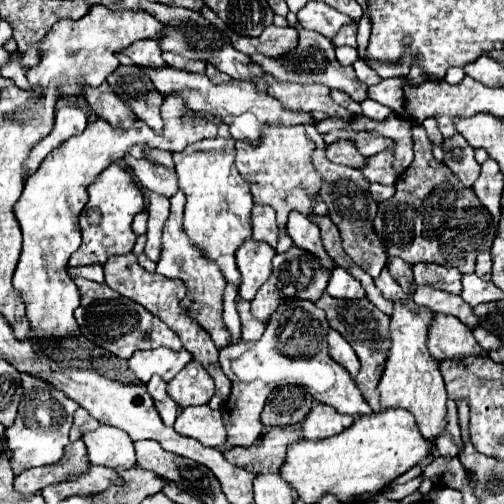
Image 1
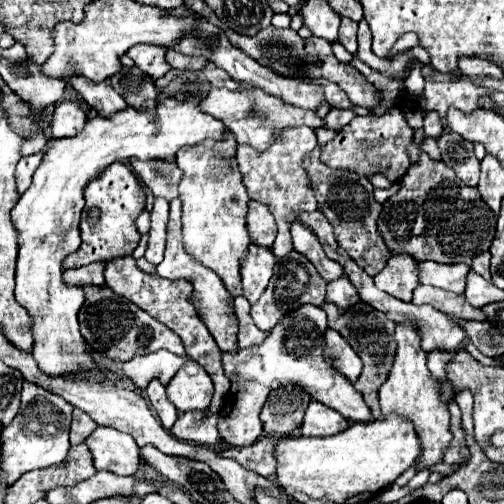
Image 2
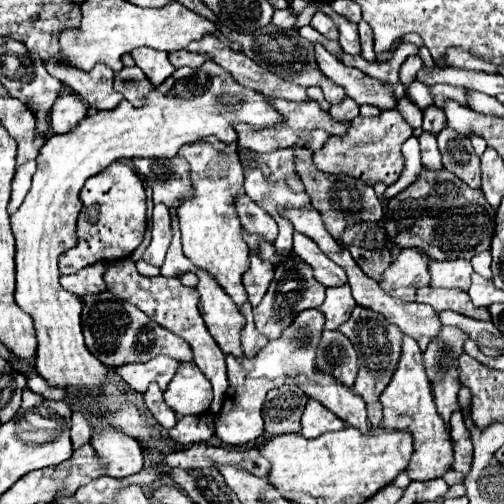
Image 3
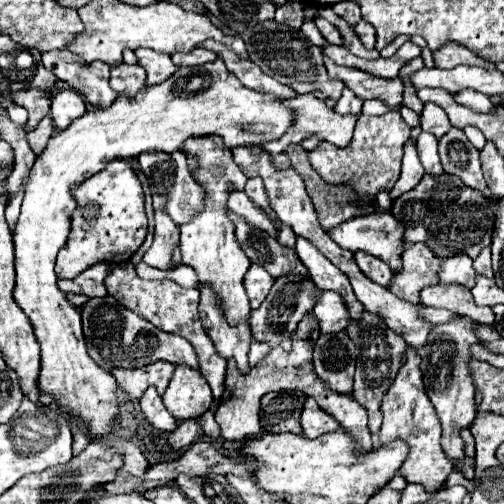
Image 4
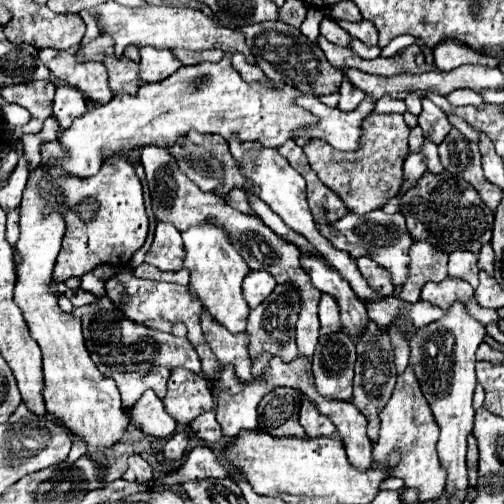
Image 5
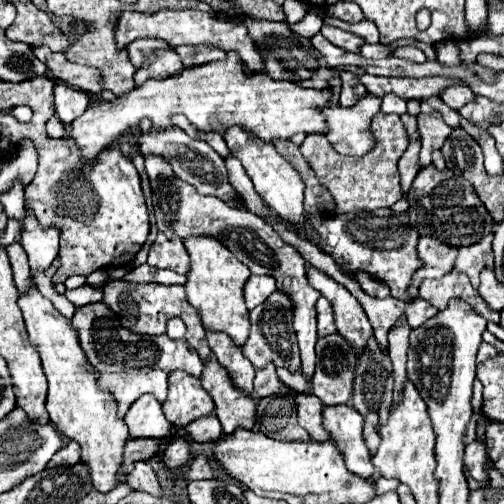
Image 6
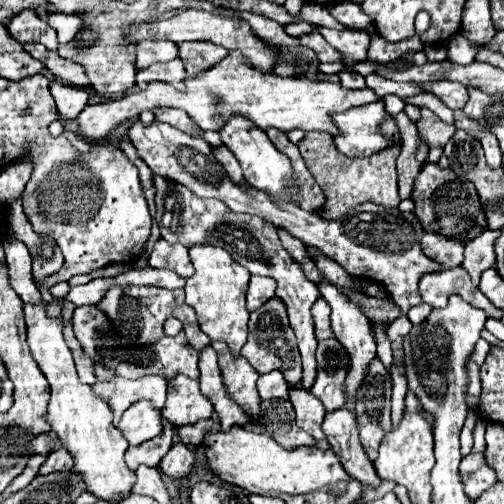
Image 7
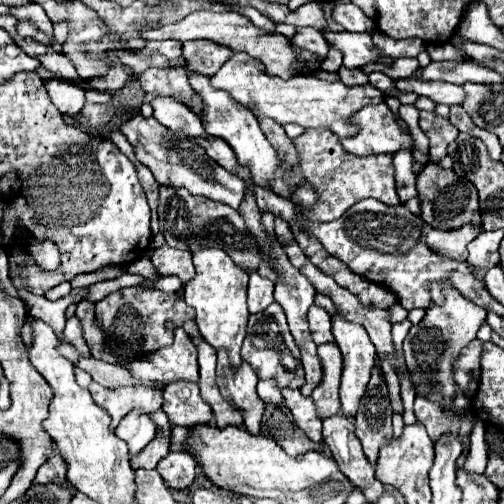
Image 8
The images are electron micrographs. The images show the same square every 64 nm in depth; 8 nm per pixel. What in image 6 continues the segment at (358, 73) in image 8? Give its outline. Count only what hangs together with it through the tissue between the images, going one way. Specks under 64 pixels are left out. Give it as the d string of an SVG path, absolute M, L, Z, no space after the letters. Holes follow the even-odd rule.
M340 72L342 78L342 94L340 94L340 106L352 106L356 100L366 94L364 84L360 82L358 74L354 72Z

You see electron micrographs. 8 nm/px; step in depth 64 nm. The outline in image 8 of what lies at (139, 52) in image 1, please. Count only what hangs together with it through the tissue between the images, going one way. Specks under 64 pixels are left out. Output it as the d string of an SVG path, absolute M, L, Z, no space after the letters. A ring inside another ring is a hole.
M148 68L140 74L138 82L148 96L172 96L184 100L186 106L192 108L194 114L202 112L202 102L196 92L190 88L184 68Z

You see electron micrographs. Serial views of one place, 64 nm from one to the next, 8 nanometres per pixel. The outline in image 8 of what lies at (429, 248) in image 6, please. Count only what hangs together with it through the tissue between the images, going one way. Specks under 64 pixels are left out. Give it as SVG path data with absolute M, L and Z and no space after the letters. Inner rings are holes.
M464 224L460 228L454 230L430 230L426 236L426 244L434 250L440 252L442 256L448 258L458 258L458 260L466 260L468 258L468 250L466 246L482 232L480 226L474 224Z

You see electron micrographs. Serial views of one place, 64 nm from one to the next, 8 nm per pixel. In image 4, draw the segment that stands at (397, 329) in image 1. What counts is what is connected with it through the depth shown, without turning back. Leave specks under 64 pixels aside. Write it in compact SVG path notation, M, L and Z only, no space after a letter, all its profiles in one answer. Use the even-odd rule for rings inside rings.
M408 348L406 354L408 354L408 360L400 368L400 372L398 372L394 384L390 386L388 394L384 396L384 402L380 408L384 422L380 428L378 446L390 444L394 440L404 440L410 450L408 450L404 464L398 470L400 476L408 484L420 484L420 486L424 486L426 492L436 492L438 488L444 486L448 474L452 472L452 462L444 456L444 450L440 448L442 428L440 428L440 420L436 416L436 410L432 408L432 402L428 400L428 396L424 392L422 372L418 368L420 358L416 356L414 348Z

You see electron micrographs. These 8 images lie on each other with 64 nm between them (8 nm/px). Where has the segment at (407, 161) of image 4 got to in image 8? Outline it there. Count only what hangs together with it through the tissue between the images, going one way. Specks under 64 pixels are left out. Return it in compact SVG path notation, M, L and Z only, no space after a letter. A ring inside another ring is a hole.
M420 112L420 128L430 140L430 158L440 162L446 156L446 148L452 140L456 140L458 130L450 124L448 118L438 116L436 112Z

